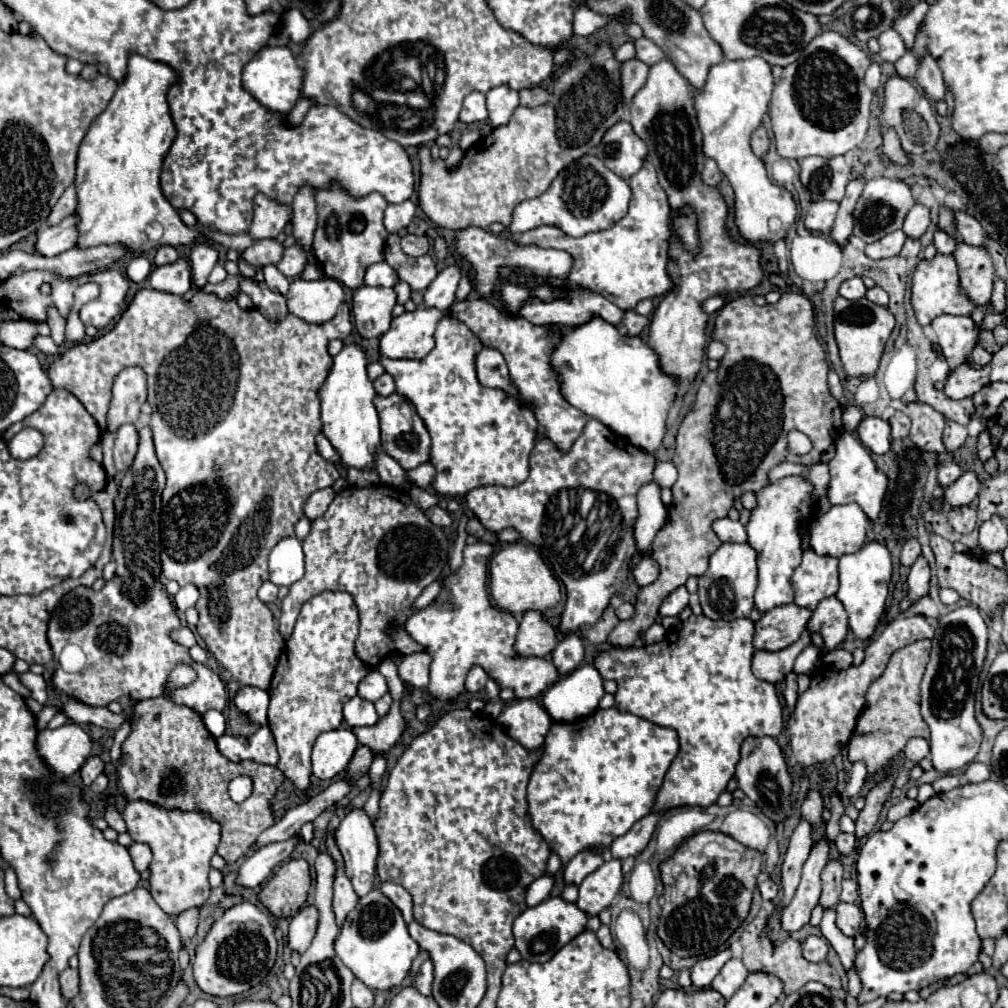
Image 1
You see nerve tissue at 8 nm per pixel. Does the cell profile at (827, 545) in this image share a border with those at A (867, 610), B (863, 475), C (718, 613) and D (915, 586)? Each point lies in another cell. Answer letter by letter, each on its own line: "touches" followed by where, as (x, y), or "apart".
A: touches (852, 551)
B: touches (858, 506)
C: apart
D: apart

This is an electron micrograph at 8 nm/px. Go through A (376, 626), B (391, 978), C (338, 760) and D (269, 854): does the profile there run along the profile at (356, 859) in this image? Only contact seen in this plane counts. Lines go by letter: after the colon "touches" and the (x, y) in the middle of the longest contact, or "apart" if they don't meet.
A: apart
B: touches (367, 893)
C: apart
D: apart

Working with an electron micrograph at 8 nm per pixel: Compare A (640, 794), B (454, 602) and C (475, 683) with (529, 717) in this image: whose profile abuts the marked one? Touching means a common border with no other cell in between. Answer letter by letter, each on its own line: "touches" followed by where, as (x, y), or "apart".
A: touches (546, 734)
B: touches (525, 698)
C: apart

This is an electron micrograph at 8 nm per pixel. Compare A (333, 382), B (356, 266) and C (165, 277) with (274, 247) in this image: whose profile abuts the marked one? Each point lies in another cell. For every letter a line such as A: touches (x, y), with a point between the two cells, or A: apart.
A: apart
B: apart
C: apart

